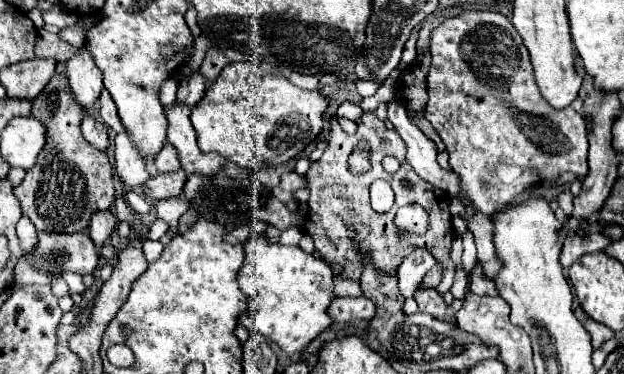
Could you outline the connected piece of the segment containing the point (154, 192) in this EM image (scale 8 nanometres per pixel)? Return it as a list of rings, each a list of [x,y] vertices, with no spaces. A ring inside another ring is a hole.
[[[179,169],[173,173],[159,173],[155,177],[149,177],[141,189],[149,199],[169,199],[169,197],[179,197],[183,193],[185,181],[187,175],[183,169]]]

